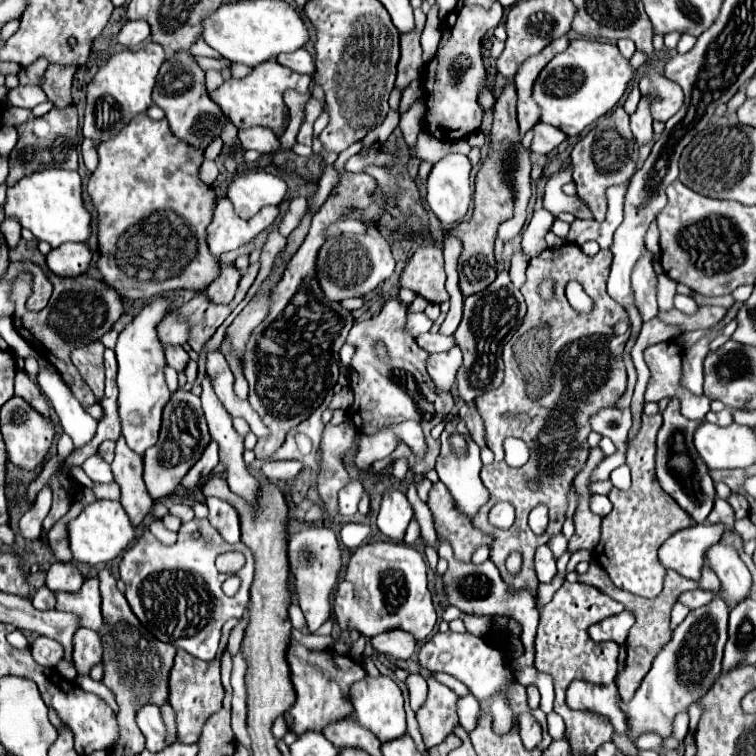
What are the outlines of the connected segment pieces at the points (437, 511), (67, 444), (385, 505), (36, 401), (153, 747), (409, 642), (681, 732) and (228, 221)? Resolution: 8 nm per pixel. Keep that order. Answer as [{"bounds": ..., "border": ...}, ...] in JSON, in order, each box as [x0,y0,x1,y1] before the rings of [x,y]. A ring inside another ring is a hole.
[{"bounds":[427,481,493,563],"border":[[[439,481],[433,485],[429,491],[429,501],[427,501],[433,519],[435,519],[435,529],[439,537],[447,537],[455,551],[455,559],[469,563],[477,547],[482,545],[490,547],[493,538],[488,537],[467,521],[463,513],[455,513],[455,507],[451,505],[451,497],[447,497],[447,487]]]},{"bounds":[57,433,74,459],"border":[[[62,433],[58,437],[58,441],[57,441],[58,455],[60,457],[63,457],[63,459],[65,459],[65,457],[68,457],[70,455],[73,449],[74,449],[74,445],[71,438],[66,433]]]},{"bounds":[377,489,413,541],"border":[[[387,489],[383,493],[381,509],[377,515],[377,527],[381,529],[381,533],[393,541],[403,541],[403,533],[411,519],[413,509],[407,497],[397,489]]]},{"bounds":[15,371,51,417],"border":[[[17,371],[17,377],[15,377],[15,395],[25,399],[43,417],[49,417],[49,409],[51,407],[47,405],[47,399],[39,393],[39,387],[35,385],[33,379],[29,379],[25,375],[25,371]]]},{"bounds":[137,705,171,751],"border":[[[145,705],[137,713],[137,725],[143,731],[147,739],[147,749],[149,751],[163,751],[171,743],[167,743],[167,727],[161,717],[161,709],[155,705]],[[147,713],[147,715],[145,715]]]},{"bounds":[371,629,417,659],"border":[[[395,629],[395,631],[375,635],[371,639],[371,645],[377,653],[391,655],[395,659],[409,659],[417,649],[417,639],[407,631]]]},{"bounds":[671,713,689,743],"border":[[[679,713],[673,721],[673,731],[671,731],[671,737],[675,737],[679,743],[683,743],[685,735],[687,735],[687,727],[689,727],[689,717],[687,713]]]},{"bounds":[207,197,279,257],"border":[[[221,197],[215,205],[213,219],[207,227],[209,251],[215,257],[219,257],[225,251],[241,247],[243,243],[247,243],[255,235],[259,235],[263,229],[271,227],[275,223],[277,215],[279,215],[277,207],[263,207],[251,219],[241,219],[239,215],[233,213],[227,197]]]}]

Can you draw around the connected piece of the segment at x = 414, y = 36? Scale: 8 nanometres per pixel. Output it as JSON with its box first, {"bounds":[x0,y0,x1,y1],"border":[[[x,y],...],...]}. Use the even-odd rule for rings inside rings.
{"bounds":[397,8,426,89],"border":[[[421,8],[415,9],[415,29],[411,33],[401,33],[401,59],[397,67],[397,87],[405,89],[413,79],[421,77],[423,59],[419,37],[425,27],[426,15]]]}

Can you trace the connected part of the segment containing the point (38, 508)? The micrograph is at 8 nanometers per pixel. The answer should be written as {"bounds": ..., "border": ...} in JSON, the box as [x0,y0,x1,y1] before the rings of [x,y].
{"bounds":[19,489,51,541],"border":[[[41,489],[35,505],[25,513],[19,522],[21,537],[27,541],[39,540],[41,537],[43,520],[51,509],[51,489]]]}

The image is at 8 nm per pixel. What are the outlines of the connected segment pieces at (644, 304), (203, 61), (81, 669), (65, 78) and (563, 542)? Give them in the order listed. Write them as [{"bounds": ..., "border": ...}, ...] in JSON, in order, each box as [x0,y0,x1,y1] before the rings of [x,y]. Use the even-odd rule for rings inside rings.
[{"bounds":[631,253,657,321],"border":[[[645,253],[643,261],[635,265],[635,273],[631,277],[635,301],[639,305],[643,321],[655,317],[657,313],[657,281],[651,269],[651,253]]]},{"bounds":[195,57,231,71],"border":[[[195,57],[195,61],[197,61],[197,65],[199,65],[203,71],[207,71],[207,69],[219,69],[219,71],[223,71],[225,67],[231,65],[227,59],[215,61],[215,59],[209,59],[209,57]]]},{"bounds":[73,627,101,675],"border":[[[81,627],[73,635],[73,663],[77,673],[87,675],[95,663],[101,663],[101,641],[95,631]]]},{"bounds":[41,65,77,107],"border":[[[49,65],[41,87],[49,95],[49,99],[55,103],[55,107],[67,107],[71,101],[71,88],[73,77],[77,71],[75,65]]]},{"bounds":[547,533,567,559],"border":[[[557,533],[557,535],[553,535],[553,537],[547,541],[547,545],[549,545],[549,549],[553,551],[555,559],[559,559],[559,557],[563,555],[563,551],[567,549],[567,539],[565,539],[561,533]]]}]

